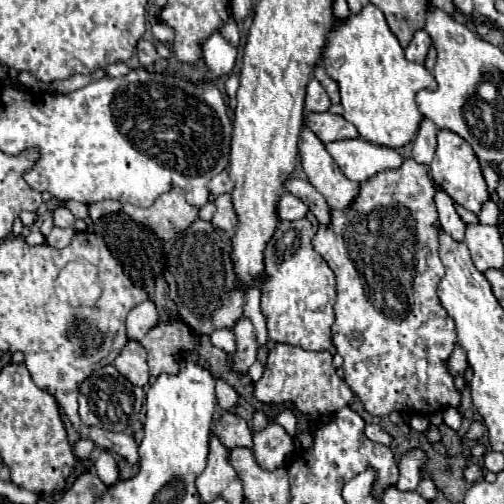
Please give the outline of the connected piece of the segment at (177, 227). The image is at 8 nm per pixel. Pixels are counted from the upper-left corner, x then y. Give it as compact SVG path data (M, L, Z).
M177 186L161 194L149 208L135 208L133 204L125 204L123 212L127 212L135 222L149 226L161 240L171 240L199 218L199 208L191 206L185 200L183 190Z

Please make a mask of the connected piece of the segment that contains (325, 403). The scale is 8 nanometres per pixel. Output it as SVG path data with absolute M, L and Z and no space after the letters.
M273 344L269 348L265 372L261 380L255 382L253 394L265 404L293 404L301 414L313 418L325 412L333 414L345 406L353 406L355 402L351 388L337 376L337 370L333 368L333 356L329 352L309 352L289 344Z

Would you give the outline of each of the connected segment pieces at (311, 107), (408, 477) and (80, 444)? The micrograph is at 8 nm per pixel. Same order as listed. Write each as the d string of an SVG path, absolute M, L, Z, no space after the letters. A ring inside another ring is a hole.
M311 80L311 82L307 84L305 110L307 110L307 112L317 112L317 114L321 114L321 112L327 112L329 106L331 106L331 102L329 102L327 92L321 88L321 84L319 84L317 80Z
M411 448L399 458L399 480L397 488L399 490L415 490L423 478L421 470L427 464L427 454L421 448Z
M77 440L77 444L73 446L73 452L75 452L81 460L85 460L85 458L89 458L89 456L93 454L93 452L91 452L93 448L95 448L93 442L89 442L89 440Z

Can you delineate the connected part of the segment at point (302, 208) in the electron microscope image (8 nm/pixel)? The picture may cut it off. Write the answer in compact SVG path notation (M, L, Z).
M285 192L279 198L279 204L277 204L277 220L279 222L283 222L283 220L293 222L293 220L303 218L305 214L307 214L307 206L301 200L297 200L293 194Z

